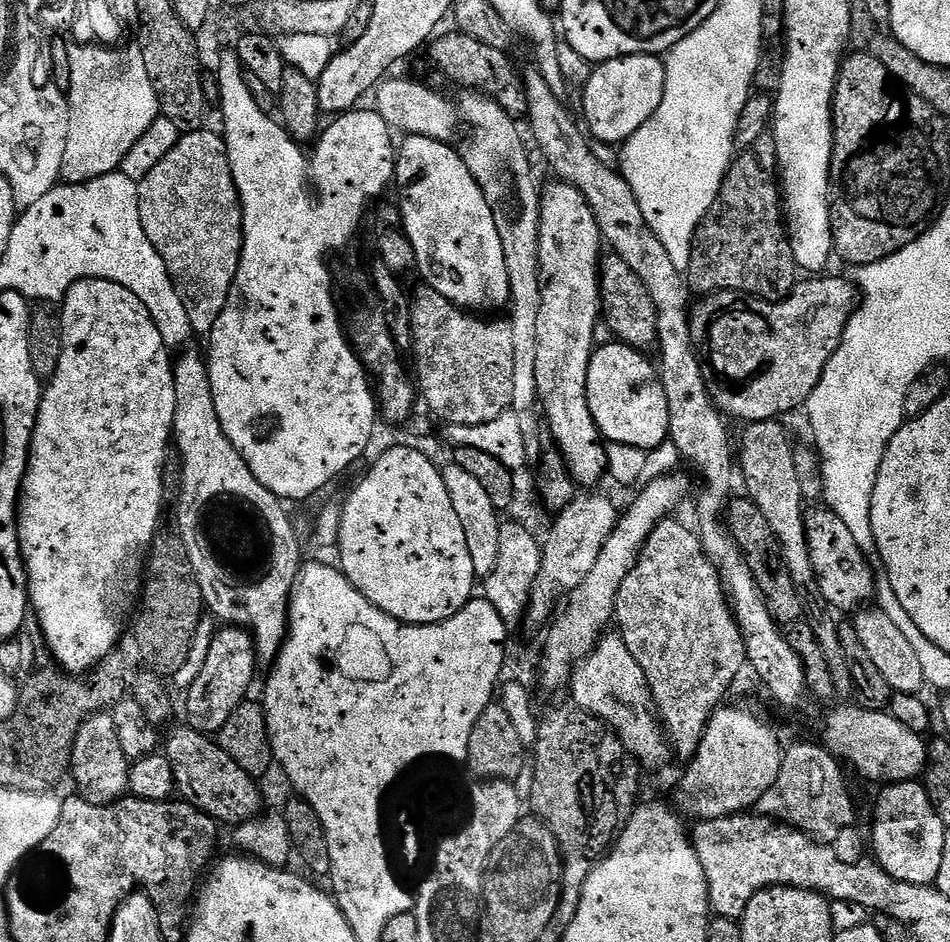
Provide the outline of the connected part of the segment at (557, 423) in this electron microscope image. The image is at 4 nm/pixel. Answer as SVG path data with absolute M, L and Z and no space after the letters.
M561 180L545 186L540 194L539 254L544 293L542 310L538 310L539 407L546 427L556 435L569 474L580 486L596 484L608 472L608 450L586 398L592 339L596 336L596 319L602 316L600 248L602 237L596 215L581 192Z

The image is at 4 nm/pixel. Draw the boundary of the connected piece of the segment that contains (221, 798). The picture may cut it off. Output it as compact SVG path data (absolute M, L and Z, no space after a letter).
M189 726L176 728L169 734L165 744L163 741L162 752L174 770L179 795L195 808L201 808L211 820L221 825L235 826L261 815L263 808L260 807L264 800L256 785L259 783L246 774L246 770L242 770L242 766L238 766L238 762L234 762L234 758L230 758L230 754L226 754L226 750L222 750L211 735Z

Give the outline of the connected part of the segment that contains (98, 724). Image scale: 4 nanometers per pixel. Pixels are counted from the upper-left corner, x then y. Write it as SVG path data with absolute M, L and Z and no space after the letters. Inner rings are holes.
M108 712L92 716L78 730L78 738L72 747L70 780L76 783L81 797L92 804L114 804L128 792L130 762L122 754L122 742L118 742L118 730L114 730L114 718Z

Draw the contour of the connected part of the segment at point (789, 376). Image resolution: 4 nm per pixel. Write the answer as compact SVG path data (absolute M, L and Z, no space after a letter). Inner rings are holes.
M828 276L823 278L804 278L797 283L796 289L791 292L785 300L773 302L771 300L757 300L755 296L745 296L739 292L718 292L709 295L700 305L693 307L690 312L692 321L692 331L697 337L708 336L712 332L712 368L710 364L710 391L712 400L716 407L720 409L725 417L733 416L736 420L744 420L748 424L757 424L763 420L780 420L784 418L787 412L792 412L795 408L803 409L808 403L810 394L814 390L814 386L818 386L818 382L822 378L822 374L826 370L826 366L830 362L830 358L834 358L834 350L838 350L838 346L842 342L842 334L846 330L846 326L850 322L850 318L856 312L858 303L858 288L851 279L843 280L840 276Z

